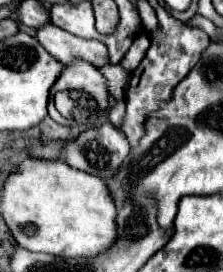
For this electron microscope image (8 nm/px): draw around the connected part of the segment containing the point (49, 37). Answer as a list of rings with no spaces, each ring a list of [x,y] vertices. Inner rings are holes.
[[[45,26],[37,32],[39,44],[61,64],[71,64],[73,60],[85,60],[97,68],[109,64],[109,50],[99,40],[85,40],[69,34],[57,26]]]

